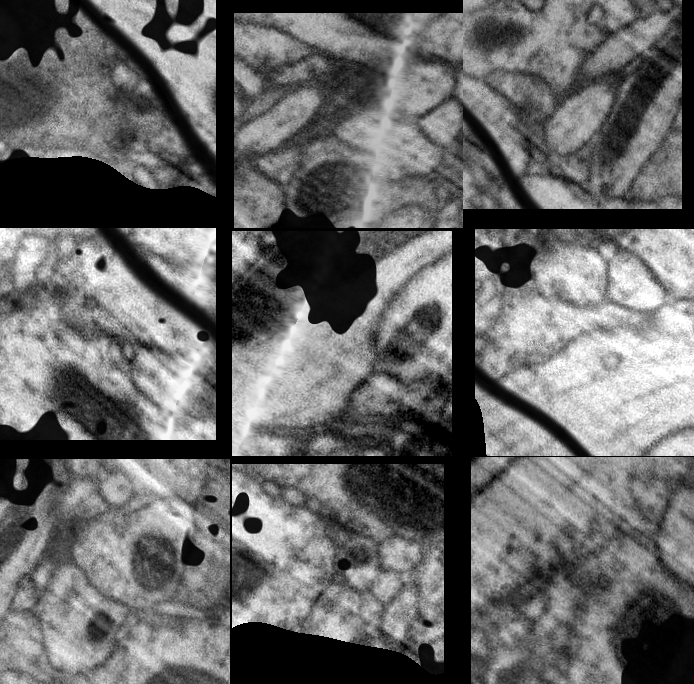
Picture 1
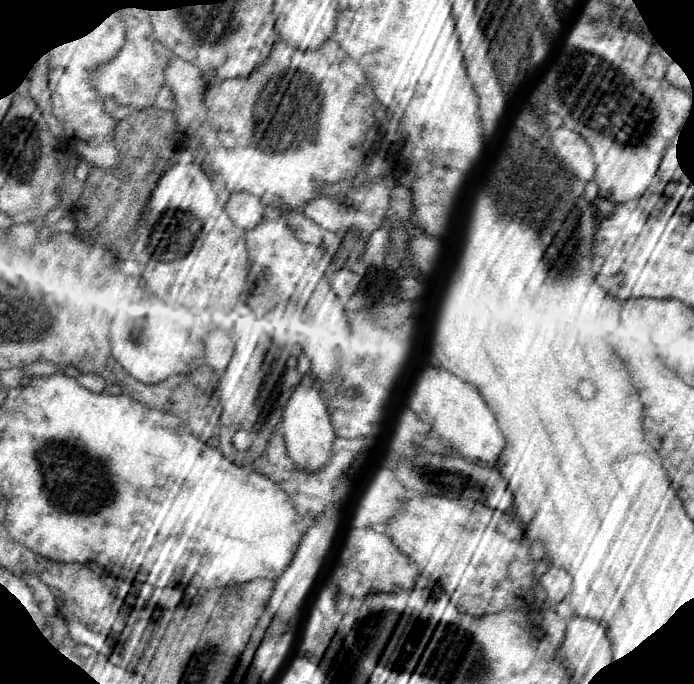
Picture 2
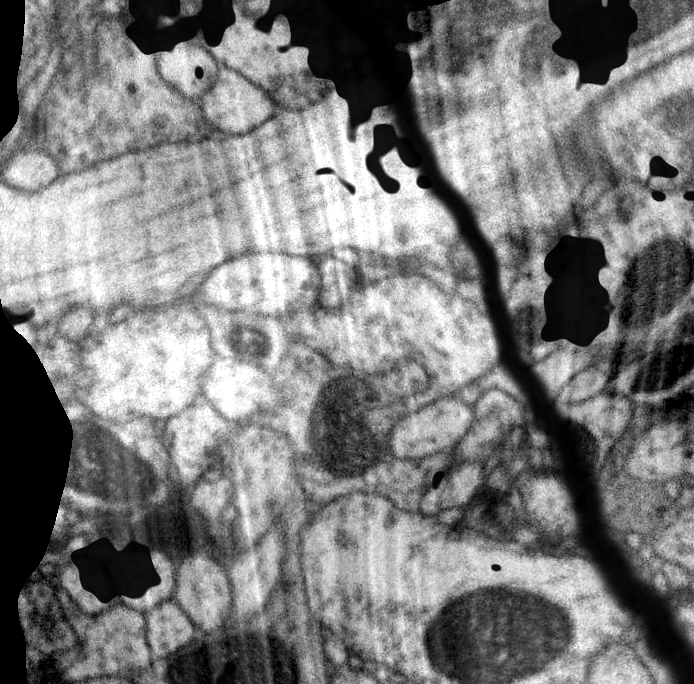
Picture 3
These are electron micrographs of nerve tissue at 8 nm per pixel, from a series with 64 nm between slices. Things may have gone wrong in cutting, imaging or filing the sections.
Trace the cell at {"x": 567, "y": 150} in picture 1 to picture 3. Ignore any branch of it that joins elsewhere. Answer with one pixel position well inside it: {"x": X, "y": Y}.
{"x": 442, "y": 425}

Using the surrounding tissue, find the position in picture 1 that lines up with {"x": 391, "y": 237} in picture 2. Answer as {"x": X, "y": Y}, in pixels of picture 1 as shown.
{"x": 485, "y": 640}

